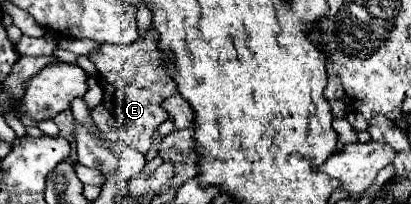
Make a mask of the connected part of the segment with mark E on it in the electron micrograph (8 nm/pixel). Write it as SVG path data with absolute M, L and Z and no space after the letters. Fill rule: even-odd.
M150 26L132 44L100 44L90 54L104 88L104 98L98 106L90 108L90 118L98 134L86 132L84 124L74 122L74 140L80 164L100 170L104 176L108 176L118 170L118 156L112 152L114 144L122 142L142 154L150 150L156 128L170 118L170 114L160 104L178 92L178 86L170 76L174 72L172 54L162 50L158 42L158 30Z

